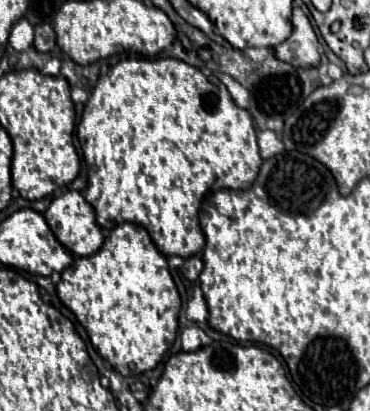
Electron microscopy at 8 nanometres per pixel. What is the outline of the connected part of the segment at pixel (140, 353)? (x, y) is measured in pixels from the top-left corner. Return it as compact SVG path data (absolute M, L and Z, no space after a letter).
M127 222L113 228L95 254L75 258L75 262L61 272L57 294L61 302L71 308L77 320L83 324L97 352L123 376L135 376L149 368L155 368L177 336L177 318L181 310L177 286L171 278L167 258L155 248L151 236L139 224Z

